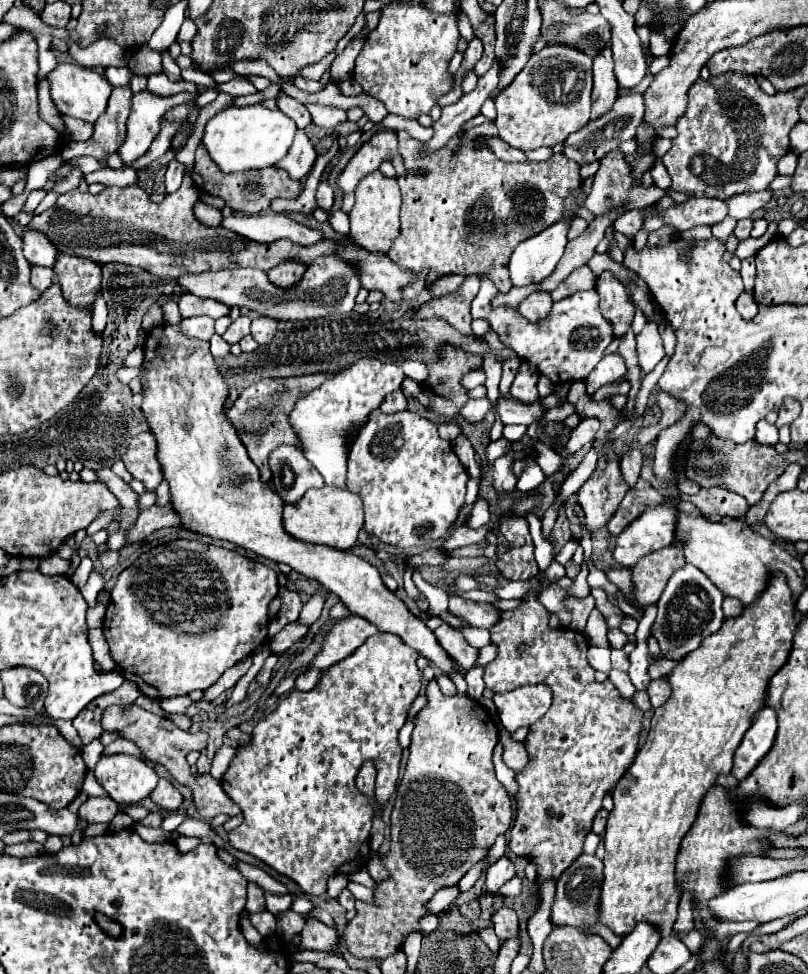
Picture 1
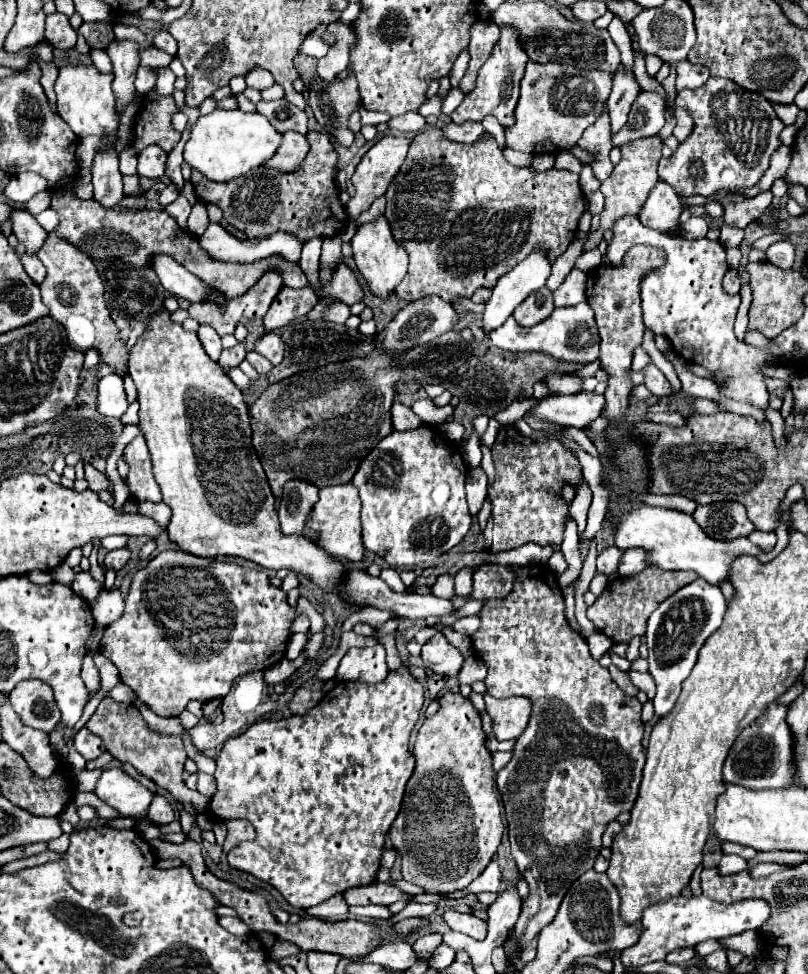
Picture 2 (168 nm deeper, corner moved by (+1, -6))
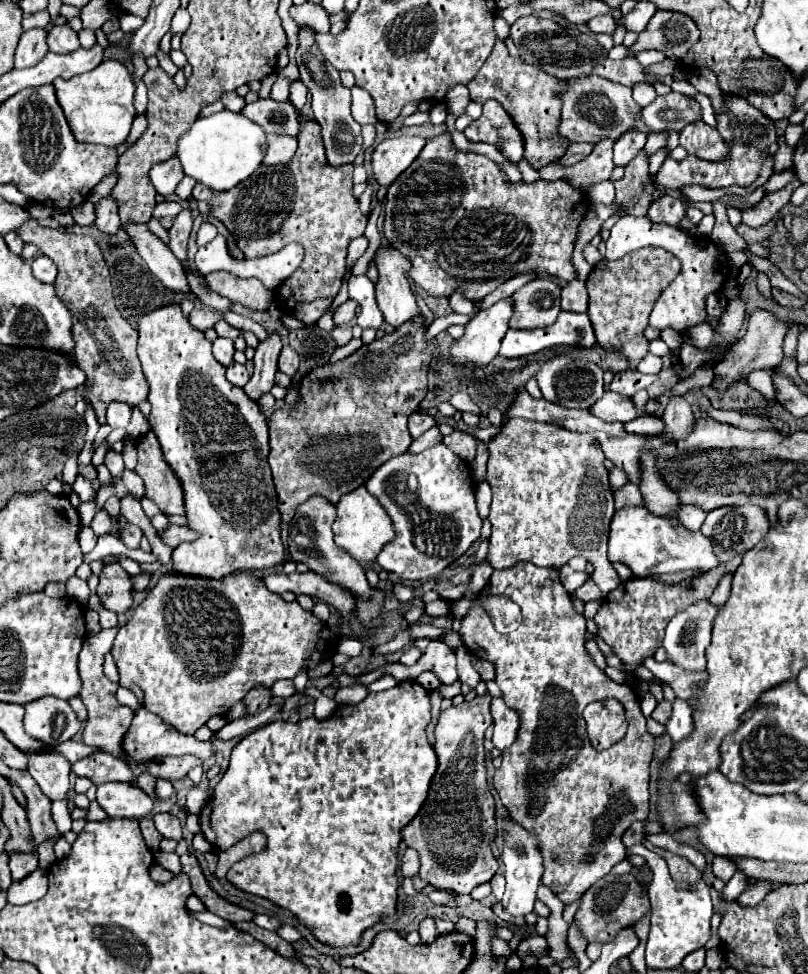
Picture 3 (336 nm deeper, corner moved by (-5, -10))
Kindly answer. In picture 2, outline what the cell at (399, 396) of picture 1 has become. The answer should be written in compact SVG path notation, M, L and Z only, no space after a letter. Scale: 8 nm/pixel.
M394 402L392 406L392 424L394 424L394 430L414 430L418 426L422 426L422 418L418 418L412 408L406 408L402 406L400 402Z

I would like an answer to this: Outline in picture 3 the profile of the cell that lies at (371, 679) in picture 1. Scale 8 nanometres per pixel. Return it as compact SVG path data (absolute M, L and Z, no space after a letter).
M400 682L390 690L368 694L362 702L350 706L350 704L340 704L334 714L326 720L316 720L306 718L296 724L292 722L270 722L254 732L250 732L246 738L242 738L230 756L230 764L222 780L214 788L214 798L206 802L206 806L200 812L200 826L206 836L206 840L220 850L228 850L234 846L238 840L246 838L250 832L260 830L268 836L266 842L266 852L262 854L252 854L246 856L244 860L238 860L226 874L226 878L256 896L264 896L272 902L276 902L282 908L288 908L292 914L296 914L308 928L312 928L314 936L322 942L334 944L334 946L346 946L354 944L360 934L374 926L384 914L394 914L396 908L396 888L398 888L398 878L396 878L396 868L398 868L398 844L400 844L400 830L416 816L420 806L426 800L428 794L428 784L436 772L436 754L432 752L432 746L426 740L426 726L430 722L430 692L420 686L418 682Z

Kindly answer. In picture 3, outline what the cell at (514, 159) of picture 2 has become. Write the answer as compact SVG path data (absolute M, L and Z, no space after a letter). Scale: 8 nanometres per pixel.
M602 138L600 142L596 142L594 150L576 166L572 168L560 168L560 164L548 164L546 168L538 168L540 178L544 180L558 180L558 178L566 178L572 180L572 184L576 184L576 188L586 190L590 184L594 182L602 182L602 180L610 180L614 166L612 160L612 140L610 138Z

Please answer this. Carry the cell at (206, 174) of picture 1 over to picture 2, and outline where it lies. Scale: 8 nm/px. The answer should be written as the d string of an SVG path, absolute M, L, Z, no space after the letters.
M308 132L306 140L310 150L298 172L278 172L270 168L254 168L248 174L230 182L218 184L206 180L200 172L192 172L192 186L200 202L212 202L222 208L224 220L246 234L246 238L262 238L274 232L290 232L298 240L308 242L316 236L330 238L346 228L348 216L340 202L338 188L334 182L338 154L330 138L322 132Z

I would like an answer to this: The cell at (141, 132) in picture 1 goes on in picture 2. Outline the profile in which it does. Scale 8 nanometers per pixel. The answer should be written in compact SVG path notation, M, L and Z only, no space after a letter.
M158 146L144 148L142 154L138 156L138 174L152 178L152 180L160 180L164 176L166 158L168 158L168 154Z

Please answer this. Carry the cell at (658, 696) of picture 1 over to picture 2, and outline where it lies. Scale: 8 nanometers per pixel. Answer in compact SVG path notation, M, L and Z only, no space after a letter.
M698 578L686 588L680 588L674 596L664 600L650 616L648 630L646 630L646 642L648 642L648 662L650 662L650 674L658 686L656 698L654 698L654 710L656 716L666 716L680 694L680 684L690 676L698 650L706 642L706 638L716 632L722 624L722 616L726 612L726 600L718 586L706 584L706 580Z

